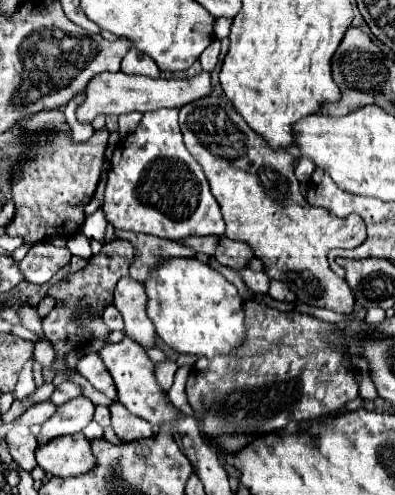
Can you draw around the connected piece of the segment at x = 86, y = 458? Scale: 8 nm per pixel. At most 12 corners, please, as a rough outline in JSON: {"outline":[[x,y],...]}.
{"outline":[[67,435],[37,449],[37,463],[55,477],[95,467],[91,441]]}

